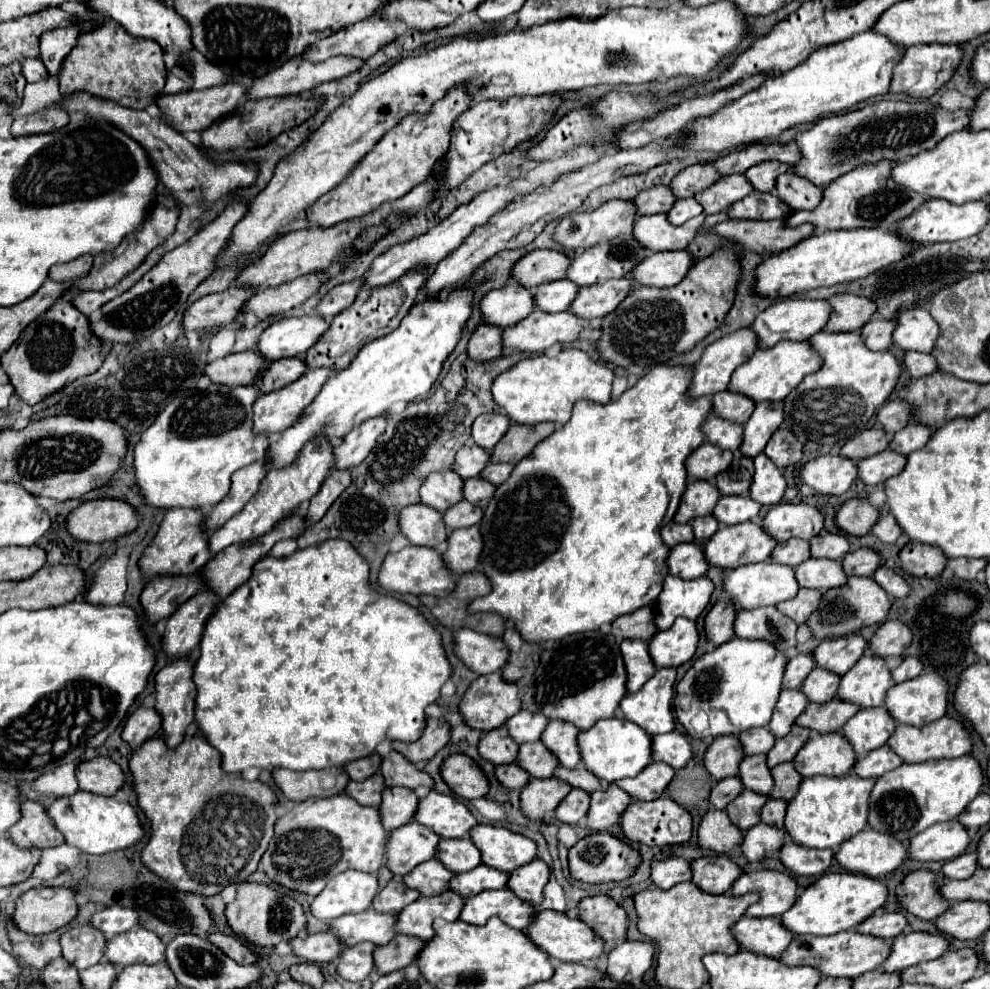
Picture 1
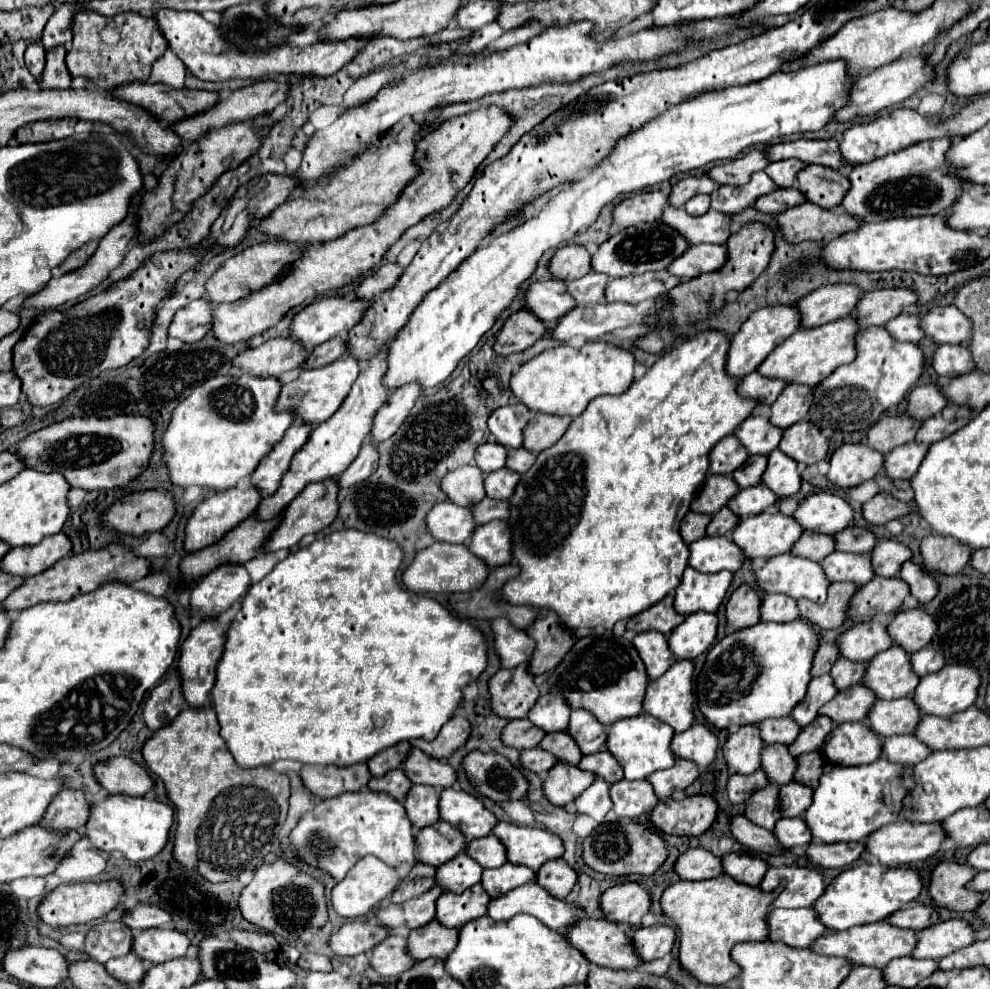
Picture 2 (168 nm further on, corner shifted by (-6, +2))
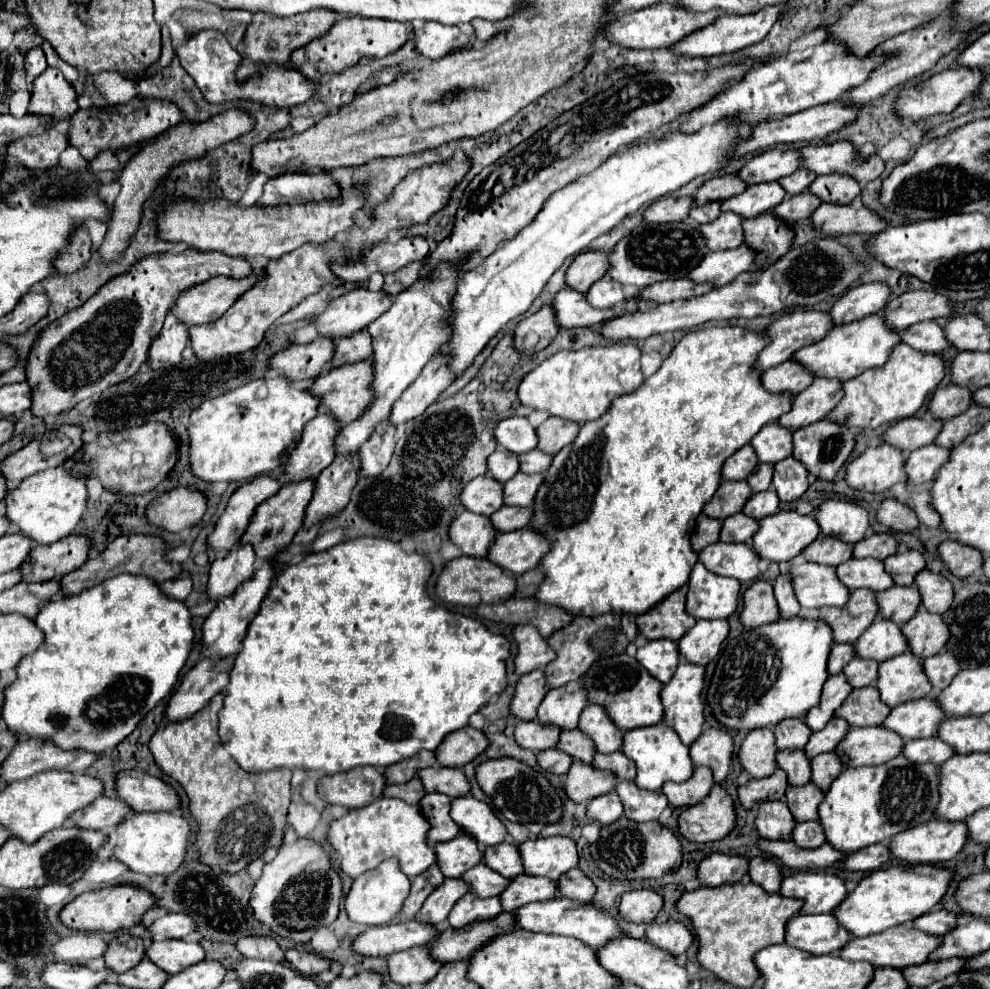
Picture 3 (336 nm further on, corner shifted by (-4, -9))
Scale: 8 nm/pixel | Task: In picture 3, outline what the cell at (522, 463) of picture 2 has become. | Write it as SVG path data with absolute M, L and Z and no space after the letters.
M532 449L520 455L520 471L524 473L544 473L552 463L552 455L540 449Z

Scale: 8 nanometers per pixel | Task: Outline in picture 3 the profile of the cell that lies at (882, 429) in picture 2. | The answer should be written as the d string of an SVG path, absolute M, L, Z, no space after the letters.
M910 417L910 419L902 419L896 425L892 425L886 431L884 441L894 445L896 449L904 451L904 455L908 455L908 453L916 451L918 447L924 447L924 445L936 441L942 427L944 427L944 423L940 419Z

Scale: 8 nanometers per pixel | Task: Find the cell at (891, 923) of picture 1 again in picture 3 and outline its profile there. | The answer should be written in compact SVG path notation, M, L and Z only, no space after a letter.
M934 909L934 911L918 917L914 921L914 927L922 929L926 933L944 937L944 933L948 933L948 931L952 931L956 927L956 919L958 919L956 913L950 913L946 909Z

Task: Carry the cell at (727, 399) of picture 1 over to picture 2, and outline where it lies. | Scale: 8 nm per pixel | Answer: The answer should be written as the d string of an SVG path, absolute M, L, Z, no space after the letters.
M754 372L740 380L738 394L744 398L758 400L758 406L770 406L784 386L786 384L782 380L770 380L770 378L760 376L758 372Z

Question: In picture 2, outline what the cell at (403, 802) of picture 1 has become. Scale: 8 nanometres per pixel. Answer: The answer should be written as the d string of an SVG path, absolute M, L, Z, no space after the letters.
M412 786L408 790L404 808L414 828L438 822L438 792L434 786Z

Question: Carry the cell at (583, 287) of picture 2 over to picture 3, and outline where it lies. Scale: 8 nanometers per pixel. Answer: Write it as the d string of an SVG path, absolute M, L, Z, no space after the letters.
M604 277L590 287L590 291L586 293L586 299L592 307L606 309L606 307L612 307L616 303L622 303L626 297L624 297L620 283L612 281L610 277Z

